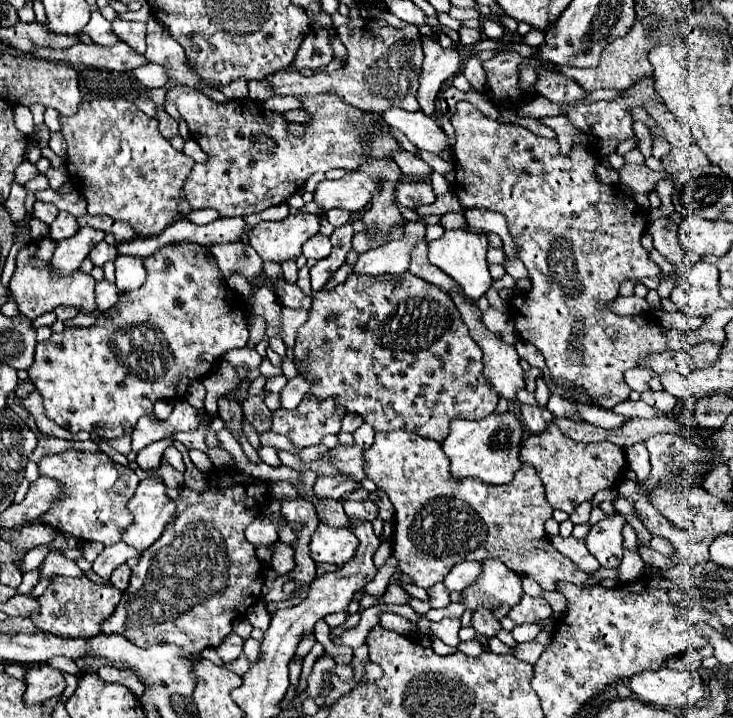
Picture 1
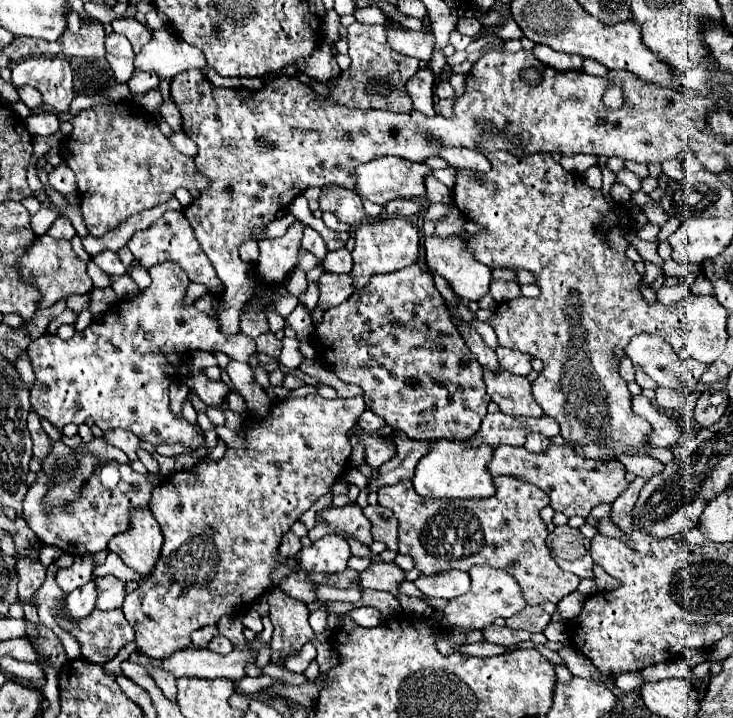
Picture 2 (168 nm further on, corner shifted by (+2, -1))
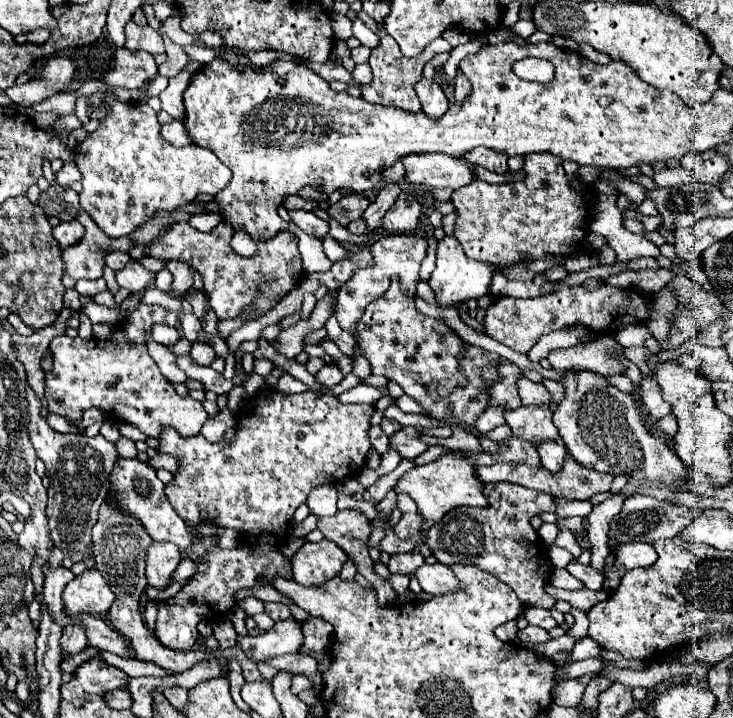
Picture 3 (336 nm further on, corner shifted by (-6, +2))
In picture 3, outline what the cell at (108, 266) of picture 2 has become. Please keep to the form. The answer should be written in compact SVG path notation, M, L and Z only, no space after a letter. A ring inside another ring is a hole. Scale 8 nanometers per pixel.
M110 252L110 254L106 256L106 264L108 264L112 270L122 270L128 260L130 260L130 256L128 256L126 252Z

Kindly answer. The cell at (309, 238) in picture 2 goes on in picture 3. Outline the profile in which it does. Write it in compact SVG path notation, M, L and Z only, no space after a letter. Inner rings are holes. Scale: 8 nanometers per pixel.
M288 210L288 214L290 214L290 220L300 230L304 230L306 234L316 236L316 238L324 238L328 234L328 222L318 218L314 212L308 212L308 210Z

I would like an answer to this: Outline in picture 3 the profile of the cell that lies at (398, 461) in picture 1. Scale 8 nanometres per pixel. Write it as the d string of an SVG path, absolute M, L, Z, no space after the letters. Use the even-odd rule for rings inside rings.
M508 482L484 486L484 496L488 500L486 508L456 508L448 512L448 516L444 516L444 520L440 524L434 524L428 532L420 532L420 516L416 516L416 504L412 504L408 496L398 496L402 520L396 524L394 532L400 540L424 534L426 544L440 564L452 566L460 562L478 566L480 570L508 584L524 606L552 608L556 600L544 592L552 566L546 556L546 546L542 548L542 542L532 528L530 518L538 516L540 512L554 512L554 496Z

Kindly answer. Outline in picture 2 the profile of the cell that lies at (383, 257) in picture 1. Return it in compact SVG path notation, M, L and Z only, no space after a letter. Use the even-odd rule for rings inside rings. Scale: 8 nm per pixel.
M324 273L318 279L320 285L320 307L332 307L332 305L340 305L344 299L348 299L354 291L352 287L352 275L346 273Z

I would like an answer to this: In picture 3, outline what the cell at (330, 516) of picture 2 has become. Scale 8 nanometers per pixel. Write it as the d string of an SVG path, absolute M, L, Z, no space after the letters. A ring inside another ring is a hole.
M342 510L334 516L326 516L318 520L318 530L326 540L338 544L346 554L356 562L358 574L362 574L378 594L378 604L388 606L396 600L396 592L388 580L380 578L374 570L374 562L368 556L366 540L370 536L370 522L358 510Z

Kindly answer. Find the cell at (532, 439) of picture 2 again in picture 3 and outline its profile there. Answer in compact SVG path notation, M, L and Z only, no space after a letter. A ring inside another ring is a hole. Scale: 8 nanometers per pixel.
M540 444L538 448L542 466L550 472L560 472L566 460L566 448L562 444Z

